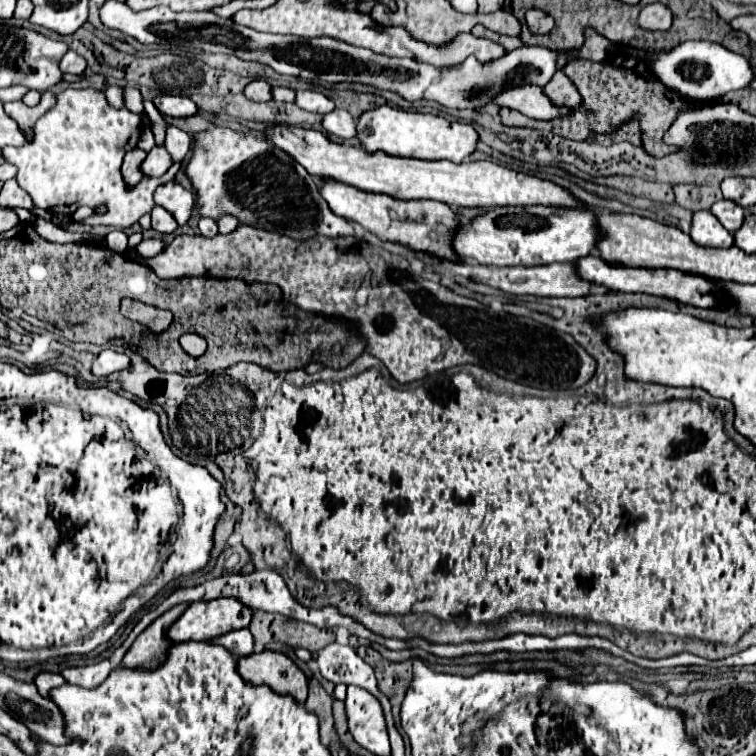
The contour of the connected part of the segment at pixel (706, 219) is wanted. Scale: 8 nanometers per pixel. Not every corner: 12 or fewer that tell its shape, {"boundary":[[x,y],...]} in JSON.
{"boundary":[[695,211],[691,239],[703,247],[731,247],[733,235],[711,215]]}

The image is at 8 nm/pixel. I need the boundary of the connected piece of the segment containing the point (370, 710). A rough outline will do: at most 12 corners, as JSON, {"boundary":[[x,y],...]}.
{"boundary":[[349,685],[353,739],[373,755],[391,755],[379,701]]}

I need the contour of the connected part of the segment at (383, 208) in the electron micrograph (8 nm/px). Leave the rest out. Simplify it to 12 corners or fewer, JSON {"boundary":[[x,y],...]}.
{"boundary":[[323,179],[335,215],[381,241],[457,259],[445,203],[401,201]]}

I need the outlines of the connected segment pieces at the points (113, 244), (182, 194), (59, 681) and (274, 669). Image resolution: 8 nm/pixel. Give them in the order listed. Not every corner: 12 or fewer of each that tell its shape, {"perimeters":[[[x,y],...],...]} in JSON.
{"perimeters":[[[112,231],[105,239],[107,247],[125,253],[128,236],[123,231]],[[169,181],[155,189],[155,203],[179,225],[187,223],[193,193]],[[39,673],[35,685],[43,697],[65,681],[59,673]],[[283,653],[237,659],[237,673],[277,695],[307,699],[303,671]]]}

